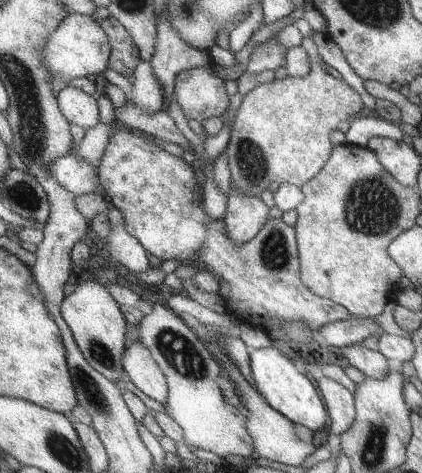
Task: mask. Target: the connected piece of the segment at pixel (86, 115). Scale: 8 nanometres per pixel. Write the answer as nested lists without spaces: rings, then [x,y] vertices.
[[[68,85],[59,92],[56,98],[64,118],[67,118],[72,125],[88,130],[100,122],[98,102],[91,94]]]

